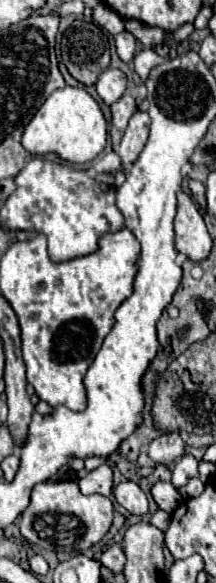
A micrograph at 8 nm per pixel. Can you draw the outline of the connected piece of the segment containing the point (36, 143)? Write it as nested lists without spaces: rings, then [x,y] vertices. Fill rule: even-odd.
[[[64,86],[56,90],[36,112],[32,122],[26,126],[22,146],[32,156],[56,154],[66,162],[84,164],[94,160],[108,140],[108,122],[100,104],[86,92],[84,86]]]

